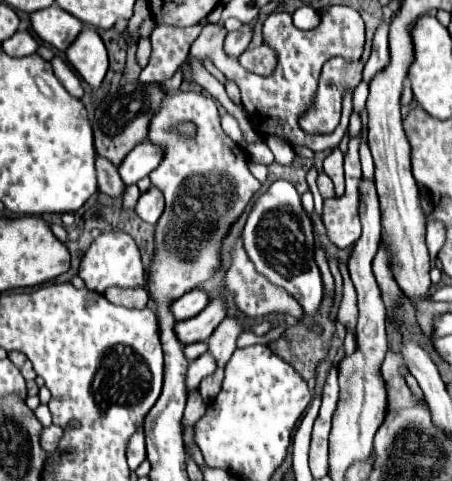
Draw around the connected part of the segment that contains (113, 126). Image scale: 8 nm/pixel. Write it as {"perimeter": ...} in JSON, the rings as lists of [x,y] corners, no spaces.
{"perimeter":[[[129,83],[121,87],[117,93],[107,95],[95,109],[91,125],[95,135],[95,151],[97,155],[109,159],[115,167],[121,165],[125,155],[145,141],[147,137],[147,121],[151,119],[151,113],[159,107],[159,101],[165,97],[165,91],[159,85],[141,85],[141,83]]]}

